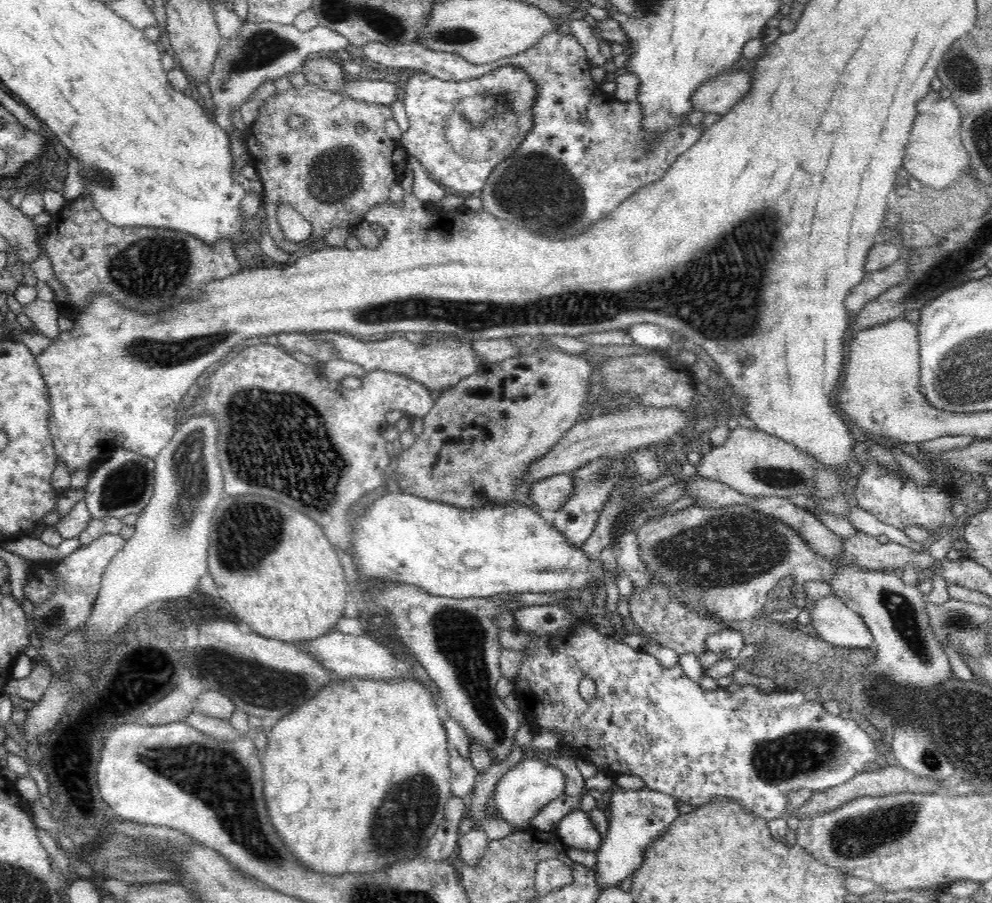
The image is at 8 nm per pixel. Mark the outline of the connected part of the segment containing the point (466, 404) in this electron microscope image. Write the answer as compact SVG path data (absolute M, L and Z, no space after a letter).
M534 346L517 357L504 359L490 366L482 365L474 374L463 378L461 382L458 382L458 385L450 386L448 390L444 390L440 394L440 398L435 400L435 404L428 414L424 416L424 432L416 438L411 447L404 449L395 456L394 468L400 491L419 498L426 498L431 502L442 502L464 510L474 510L487 505L514 505L517 502L514 494L523 485L522 476L526 474L526 468L532 462L536 462L542 456L546 456L550 452L550 448L554 448L554 444L558 444L558 441L562 440L571 428L576 425L576 421L580 416L580 410L587 403L586 396L588 396L589 392L590 376L597 368L596 363L594 358L570 355L558 348Z

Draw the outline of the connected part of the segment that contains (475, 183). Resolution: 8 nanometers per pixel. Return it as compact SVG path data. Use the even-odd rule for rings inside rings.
M500 66L480 78L470 80L442 80L432 78L425 72L417 72L409 78L402 90L402 100L409 120L409 128L398 142L405 151L416 157L429 175L443 188L467 193L482 190L491 170L503 160L503 152L514 150L533 125L533 104L537 97L537 86L529 74L517 66Z

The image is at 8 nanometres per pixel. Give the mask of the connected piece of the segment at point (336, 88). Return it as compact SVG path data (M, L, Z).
M322 55L308 58L300 71L307 78L308 83L335 93L341 92L344 81L346 81L345 74L342 73L342 66Z

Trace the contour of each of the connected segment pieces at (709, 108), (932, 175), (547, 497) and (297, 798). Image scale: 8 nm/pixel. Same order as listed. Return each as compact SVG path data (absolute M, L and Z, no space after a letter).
M736 68L712 80L706 80L692 96L694 111L724 116L750 92L750 86L752 72L746 68Z
M931 88L928 94L917 102L917 118L910 128L903 166L908 174L914 176L922 185L942 189L968 174L971 159L961 141L960 122L960 109L951 98L942 98L939 91Z
M572 474L550 475L531 485L530 500L542 510L562 509L575 494L574 477Z
M404 676L398 680L374 680L373 678L346 678L322 688L314 698L292 710L279 719L271 727L267 736L268 743L262 754L263 788L266 808L274 830L288 847L288 851L298 858L306 869L324 875L342 877L347 873L378 873L386 871L391 865L408 861L423 855L423 850L431 842L436 828L442 822L444 806L451 795L451 770L449 767L449 743L443 722L438 717L438 702L434 701L434 693L422 682Z

